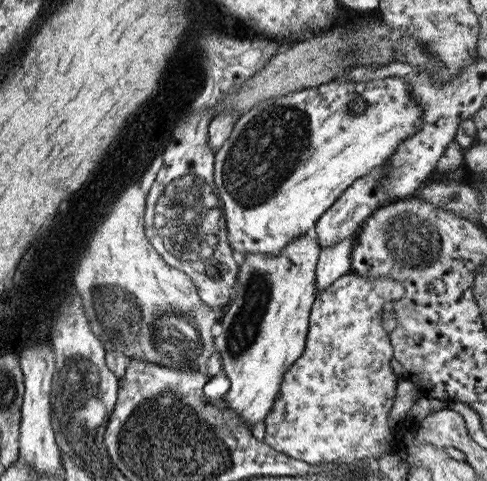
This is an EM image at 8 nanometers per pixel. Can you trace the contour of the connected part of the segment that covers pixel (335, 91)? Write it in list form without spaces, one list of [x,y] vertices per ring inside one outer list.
[[[390,76],[384,80],[372,80],[372,82],[346,82],[335,80],[328,85],[310,87],[301,91],[264,100],[249,108],[236,121],[228,140],[215,152],[213,183],[217,190],[216,195],[221,201],[222,211],[227,226],[227,237],[232,250],[238,250],[245,256],[246,253],[262,253],[276,256],[285,246],[293,241],[293,238],[309,234],[316,221],[338,200],[338,197],[357,178],[362,178],[372,169],[384,165],[395,153],[395,150],[407,138],[414,136],[421,129],[423,110],[416,100],[415,90],[406,80],[398,76]]]

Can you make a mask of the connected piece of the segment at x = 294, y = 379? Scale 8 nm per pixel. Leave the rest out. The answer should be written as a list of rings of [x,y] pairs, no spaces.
[[[349,273],[338,278],[330,288],[319,292],[310,312],[306,348],[293,365],[284,373],[278,398],[273,402],[266,424],[264,442],[279,453],[297,458],[308,464],[322,462],[352,462],[367,459],[380,460],[386,449],[402,453],[396,444],[396,433],[401,425],[390,425],[390,410],[397,396],[398,377],[390,365],[394,355],[390,334],[382,327],[380,314],[389,302],[406,296],[402,284],[394,279],[370,279]]]

